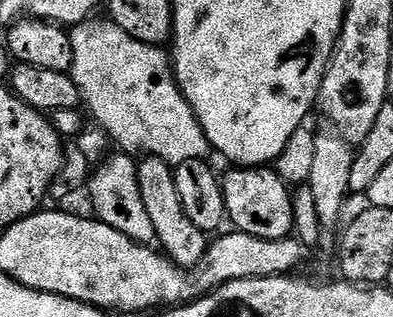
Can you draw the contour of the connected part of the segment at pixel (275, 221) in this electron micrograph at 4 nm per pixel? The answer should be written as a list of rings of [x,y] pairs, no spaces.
[[[267,166],[236,167],[228,176],[223,176],[224,214],[229,224],[237,231],[259,239],[286,239],[293,234],[293,192],[283,183],[275,170]]]

